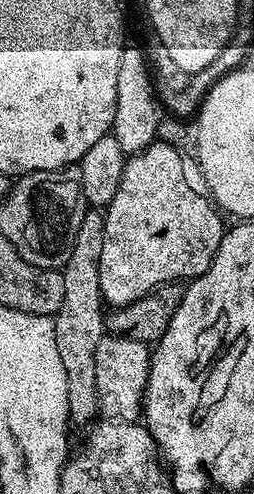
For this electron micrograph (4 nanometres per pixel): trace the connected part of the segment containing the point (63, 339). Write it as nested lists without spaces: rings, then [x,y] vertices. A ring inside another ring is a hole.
[[[86,209],[83,220],[79,224],[79,232],[75,236],[75,244],[71,248],[71,256],[67,256],[67,264],[60,269],[63,276],[63,304],[59,304],[59,312],[52,315],[55,328],[55,348],[59,348],[59,360],[63,360],[63,372],[67,372],[67,404],[69,420],[75,427],[88,427],[98,417],[97,389],[95,388],[95,348],[99,348],[99,340],[106,337],[105,315],[101,310],[103,299],[99,288],[99,256],[103,252],[103,228],[105,216],[100,209]]]

